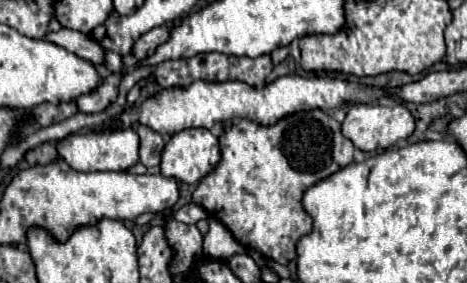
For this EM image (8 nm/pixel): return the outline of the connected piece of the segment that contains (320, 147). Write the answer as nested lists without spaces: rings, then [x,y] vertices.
[[[301,110],[281,118],[271,126],[241,118],[219,136],[219,144],[223,158],[215,172],[211,172],[199,182],[197,190],[193,192],[193,202],[203,206],[211,218],[217,218],[241,246],[249,250],[259,250],[267,258],[283,266],[297,260],[299,238],[313,230],[313,218],[305,212],[301,204],[303,194],[311,186],[355,162],[355,146],[341,134],[341,124],[323,110]]]

